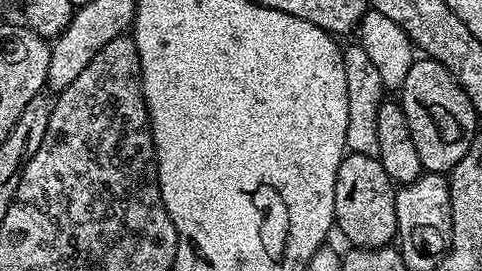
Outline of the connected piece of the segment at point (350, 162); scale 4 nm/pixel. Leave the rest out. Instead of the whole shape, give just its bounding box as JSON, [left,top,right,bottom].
[334,152,398,249]

